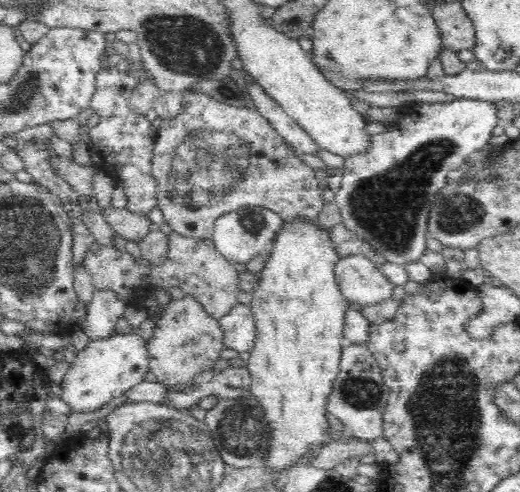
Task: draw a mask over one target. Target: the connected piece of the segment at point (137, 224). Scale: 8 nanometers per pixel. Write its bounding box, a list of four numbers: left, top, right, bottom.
[103,205,149,242]

